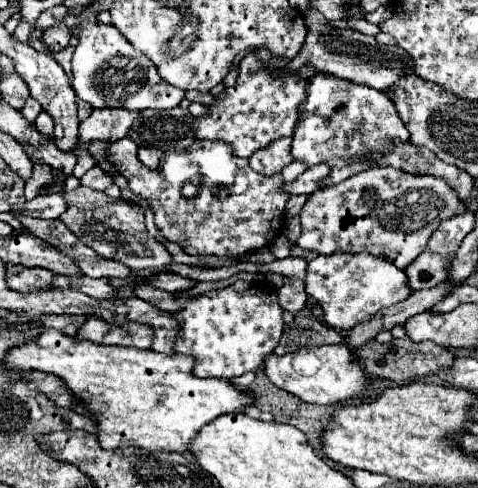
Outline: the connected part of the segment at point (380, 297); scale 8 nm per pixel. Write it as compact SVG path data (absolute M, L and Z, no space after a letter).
M336 251L332 255L318 255L308 261L306 269L306 293L318 301L324 309L324 321L334 329L350 331L364 317L376 315L380 309L400 303L410 295L410 287L406 287L406 275L402 269L394 267L390 261L374 257L370 253L342 253Z

